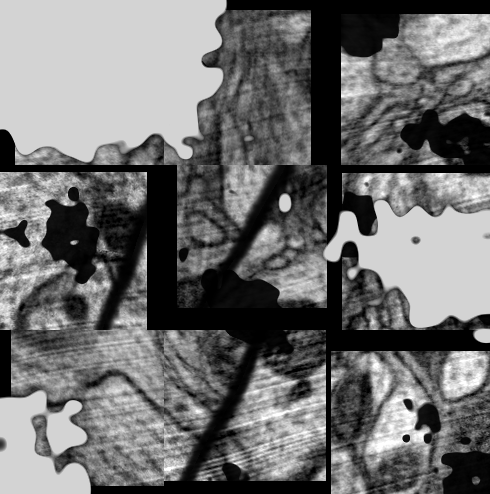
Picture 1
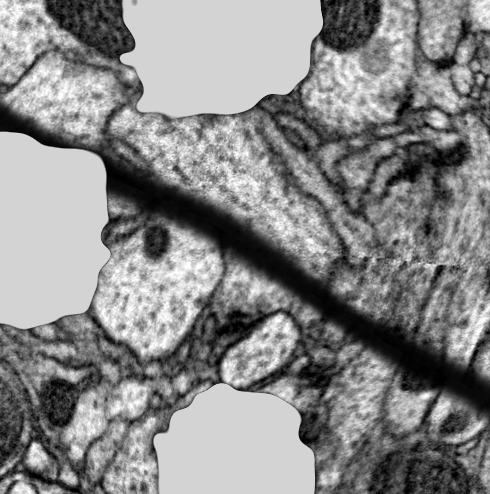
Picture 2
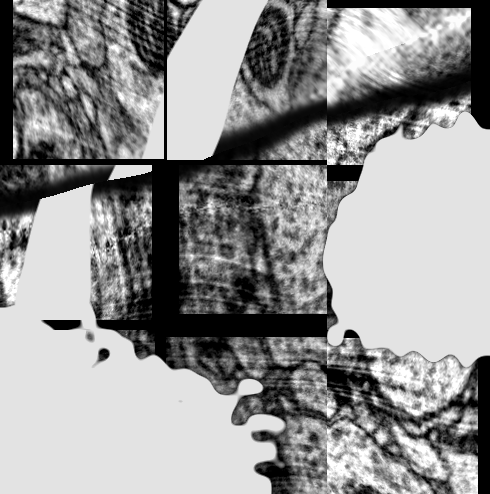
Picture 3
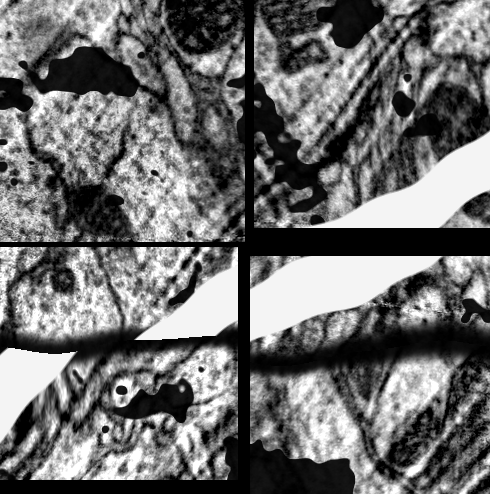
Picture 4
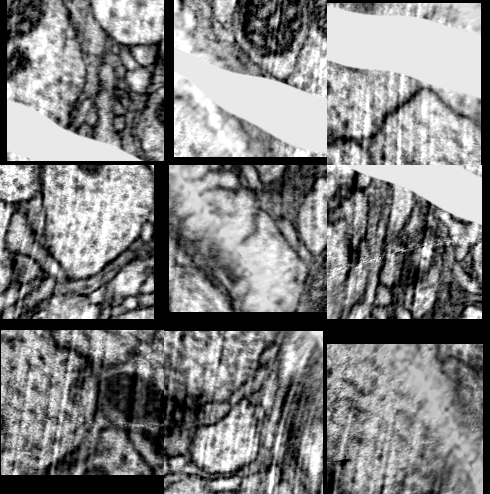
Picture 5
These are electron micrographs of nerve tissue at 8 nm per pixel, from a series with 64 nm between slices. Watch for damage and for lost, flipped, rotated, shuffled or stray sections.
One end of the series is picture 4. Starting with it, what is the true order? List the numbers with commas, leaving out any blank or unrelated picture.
4, 5, 1, 3, 2

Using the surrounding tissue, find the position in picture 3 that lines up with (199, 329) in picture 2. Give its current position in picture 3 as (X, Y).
(365, 383)

